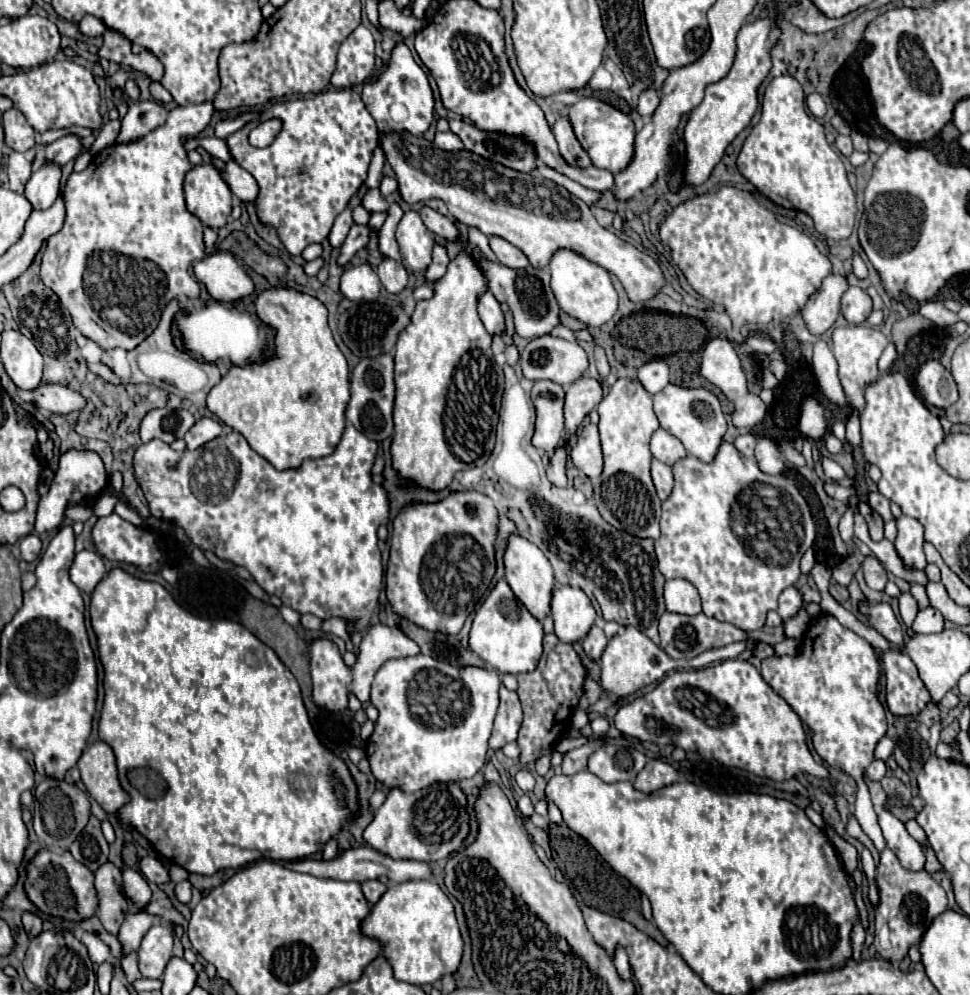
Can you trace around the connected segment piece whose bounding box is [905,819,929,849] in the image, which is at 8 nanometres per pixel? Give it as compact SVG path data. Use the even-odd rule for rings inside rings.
M915 819L907 821L907 823L905 823L905 827L907 827L907 833L909 833L915 841L919 841L919 843L923 845L923 849L927 849L927 847L929 847L929 843L927 843L927 835L925 835L925 831L917 825L917 821L915 821Z

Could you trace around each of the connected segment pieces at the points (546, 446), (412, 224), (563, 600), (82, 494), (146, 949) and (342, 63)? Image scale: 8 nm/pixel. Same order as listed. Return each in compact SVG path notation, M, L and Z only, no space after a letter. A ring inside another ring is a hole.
M535 381L531 399L537 409L537 423L533 445L547 453L553 453L563 435L563 399L565 391L553 381Z
M407 211L397 225L397 243L401 253L401 263L407 271L425 271L431 263L431 249L435 245L435 235L423 225L417 211Z
M557 587L551 599L551 617L555 621L555 635L563 643L579 643L595 625L595 609L579 587Z
M67 451L65 455L61 455L59 469L55 473L55 479L53 479L47 495L43 495L39 499L35 531L45 533L45 531L59 529L59 525L63 521L63 511L65 511L67 505L85 503L85 505L93 507L95 501L99 499L101 491L105 489L105 485L107 485L107 471L105 471L103 461L99 459L97 453L91 453L91 451Z
M153 925L139 947L139 969L143 977L161 979L173 951L173 933L165 925Z
M359 25L339 47L337 69L331 83L339 89L361 85L373 71L375 65L375 43L373 35L365 25Z

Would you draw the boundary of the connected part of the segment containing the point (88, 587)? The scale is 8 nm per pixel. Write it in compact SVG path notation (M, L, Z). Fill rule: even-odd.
M81 551L75 555L73 559L73 565L71 565L71 581L85 593L91 593L97 583L105 577L105 565L103 565L103 559L95 553L95 551Z

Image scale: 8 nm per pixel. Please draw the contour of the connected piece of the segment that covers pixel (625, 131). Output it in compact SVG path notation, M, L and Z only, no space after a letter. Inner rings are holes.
M583 97L579 103L569 107L569 119L575 129L575 135L583 149L589 153L591 163L599 169L607 169L613 175L623 171L627 163L633 159L633 143L635 143L635 123L619 109L613 105L593 99L593 97Z

